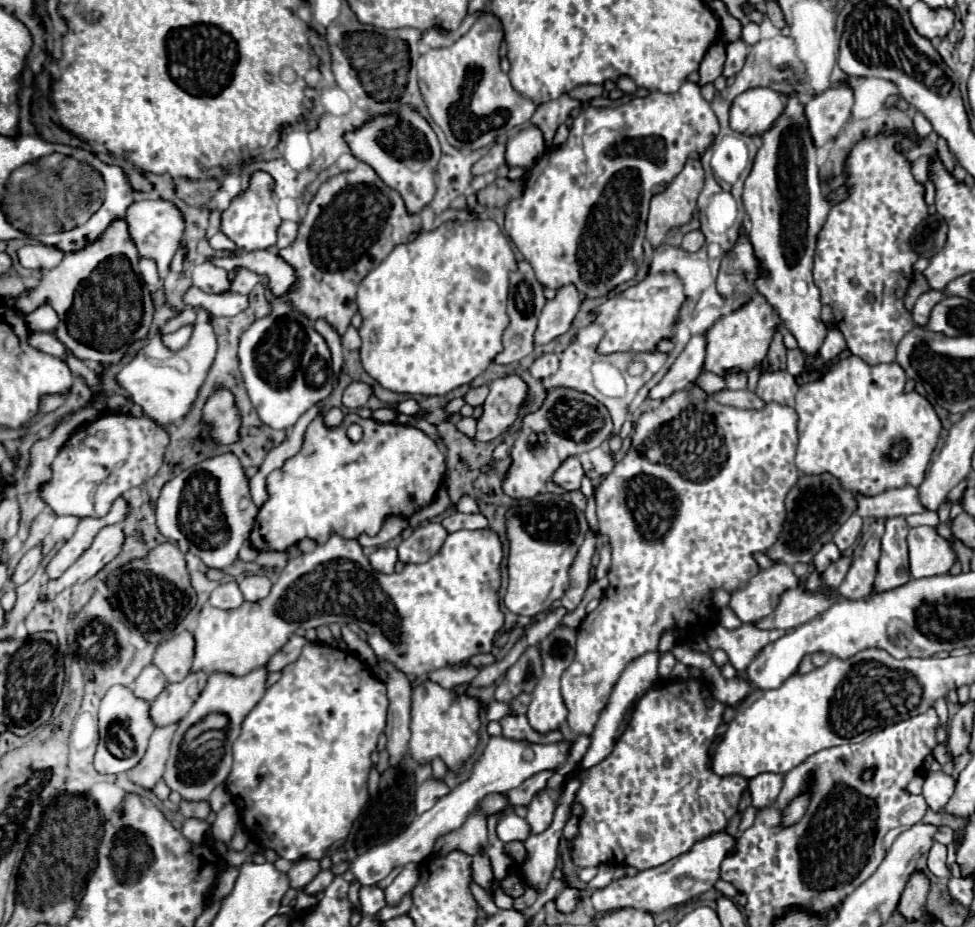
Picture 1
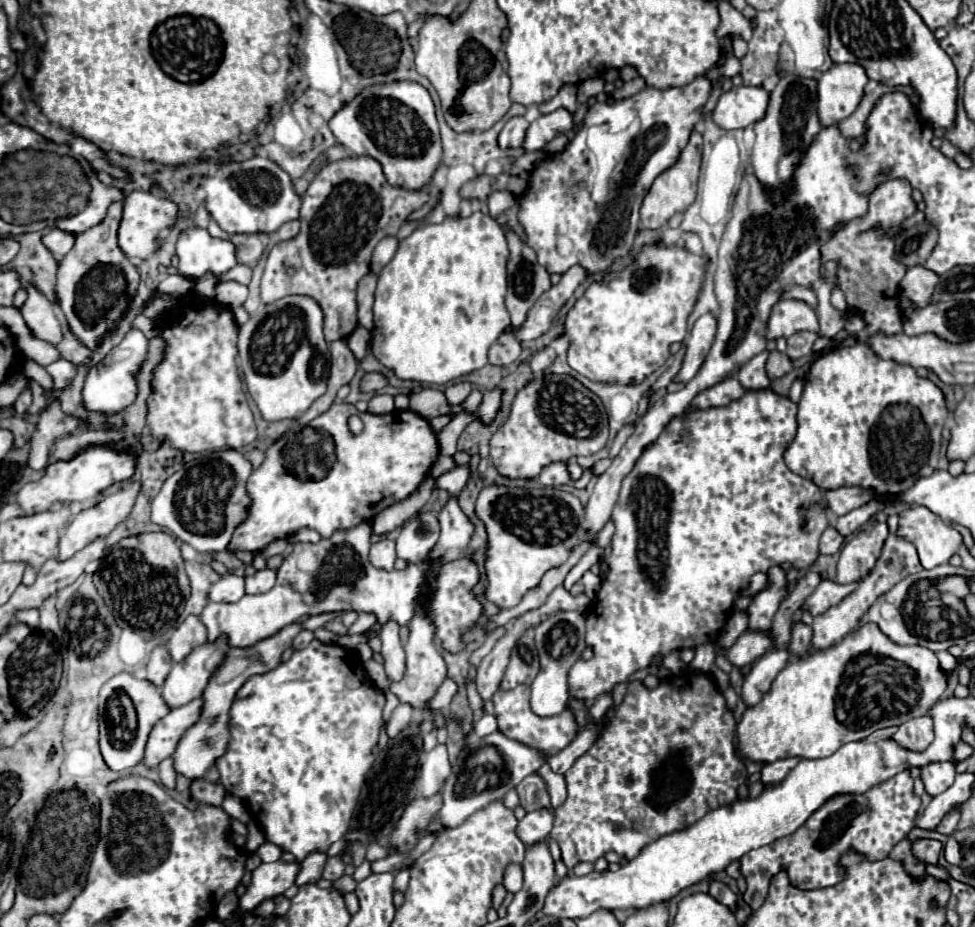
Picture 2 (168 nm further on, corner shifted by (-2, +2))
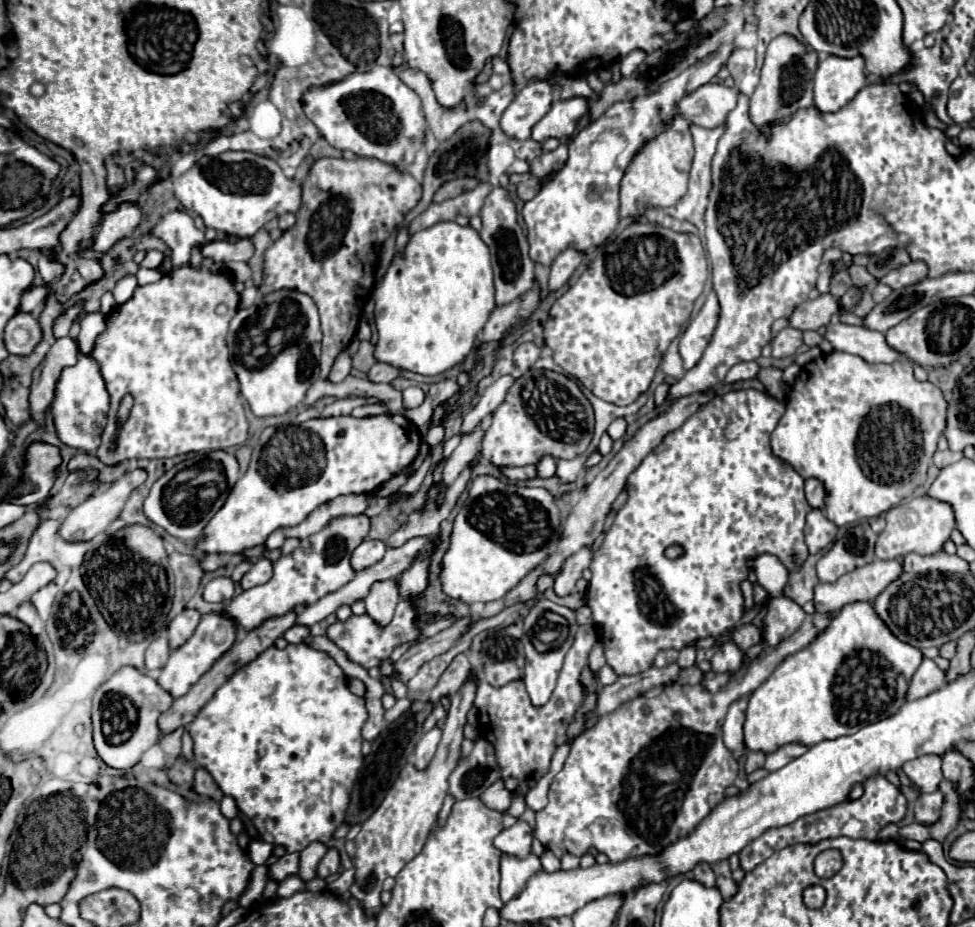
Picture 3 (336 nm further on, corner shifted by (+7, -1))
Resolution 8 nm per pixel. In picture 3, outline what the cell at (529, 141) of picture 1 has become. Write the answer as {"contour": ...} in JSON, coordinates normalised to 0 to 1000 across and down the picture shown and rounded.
{"contour":[[[602,107],[567,109],[563,122],[545,139],[545,150],[557,154],[563,148],[569,148],[569,150],[586,148],[592,139],[592,131],[600,122],[602,122]]]}

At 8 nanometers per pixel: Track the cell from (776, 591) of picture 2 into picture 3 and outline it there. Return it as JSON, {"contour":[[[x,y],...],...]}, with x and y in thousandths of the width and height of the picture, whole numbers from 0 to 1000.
{"contour":[[[772,672],[768,674],[760,674],[754,683],[752,683],[752,694],[756,694],[758,698],[762,698],[762,702],[774,694],[778,694],[781,689],[781,679],[774,676]]]}

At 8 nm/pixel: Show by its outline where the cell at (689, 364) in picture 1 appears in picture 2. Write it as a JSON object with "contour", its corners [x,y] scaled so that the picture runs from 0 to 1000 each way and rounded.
{"contour":[[[722,339],[714,345],[714,350],[710,352],[710,356],[706,360],[704,384],[702,384],[699,399],[691,408],[693,412],[706,412],[714,406],[714,401],[718,399],[718,395],[720,395],[720,391],[722,391],[722,386],[728,380],[728,373],[732,369],[734,352],[736,352],[736,347],[730,339]]]}

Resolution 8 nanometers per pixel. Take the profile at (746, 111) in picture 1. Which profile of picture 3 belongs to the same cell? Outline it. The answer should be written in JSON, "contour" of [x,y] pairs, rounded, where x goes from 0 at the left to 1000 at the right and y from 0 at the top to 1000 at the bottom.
{"contour":[[[725,90],[696,111],[696,122],[717,137],[739,137],[756,115],[758,98],[742,90]]]}

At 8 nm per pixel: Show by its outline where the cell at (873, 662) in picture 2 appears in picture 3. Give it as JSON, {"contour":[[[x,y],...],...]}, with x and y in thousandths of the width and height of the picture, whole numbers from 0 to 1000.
{"contour":[[[893,650],[867,653],[852,670],[848,681],[844,681],[828,700],[807,709],[795,722],[795,726],[770,748],[766,776],[762,782],[764,806],[768,810],[781,810],[789,814],[809,802],[834,806],[842,799],[875,793],[883,784],[893,780],[895,761],[897,761],[897,778],[910,776],[930,758],[930,745],[945,713],[947,704],[943,700],[918,689],[918,685],[914,685],[914,681],[910,681],[910,676],[902,672],[902,666],[897,663]]]}

